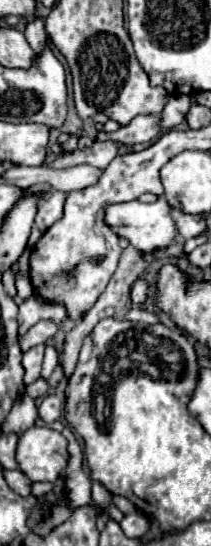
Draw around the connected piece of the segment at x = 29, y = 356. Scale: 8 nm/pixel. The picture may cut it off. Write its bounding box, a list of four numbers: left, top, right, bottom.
[23,346,45,384]

